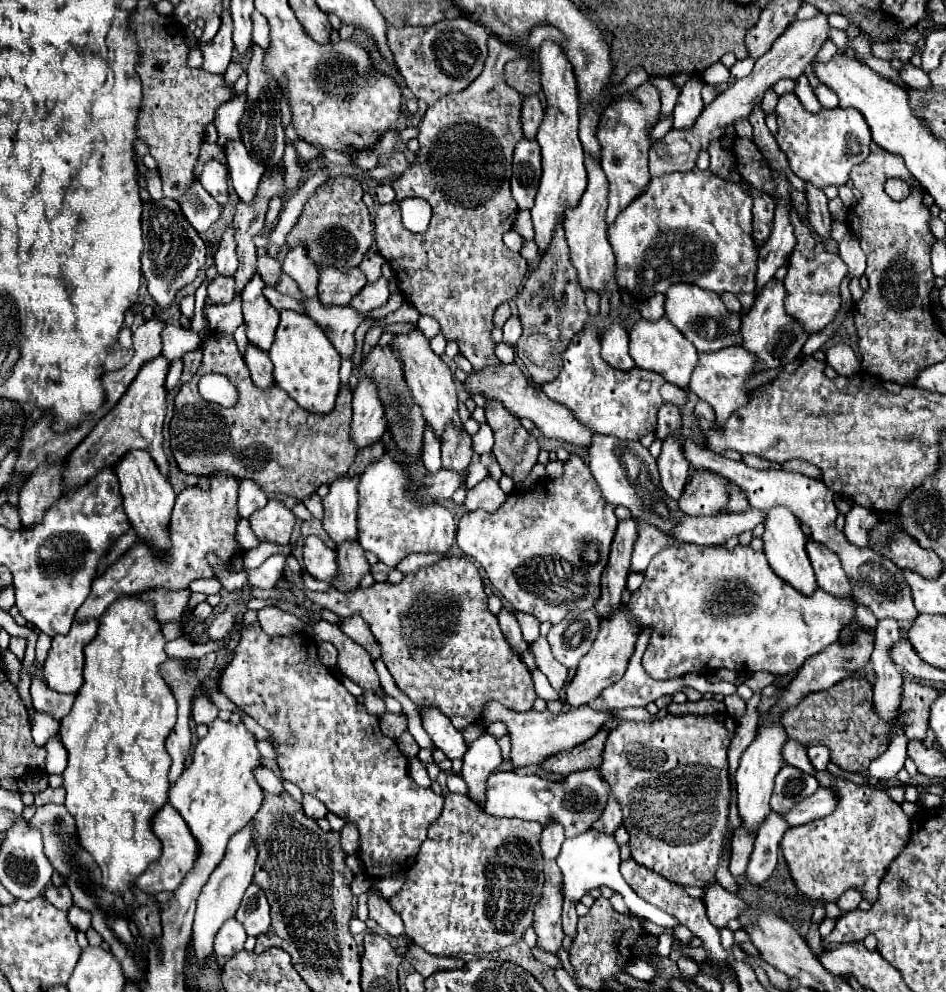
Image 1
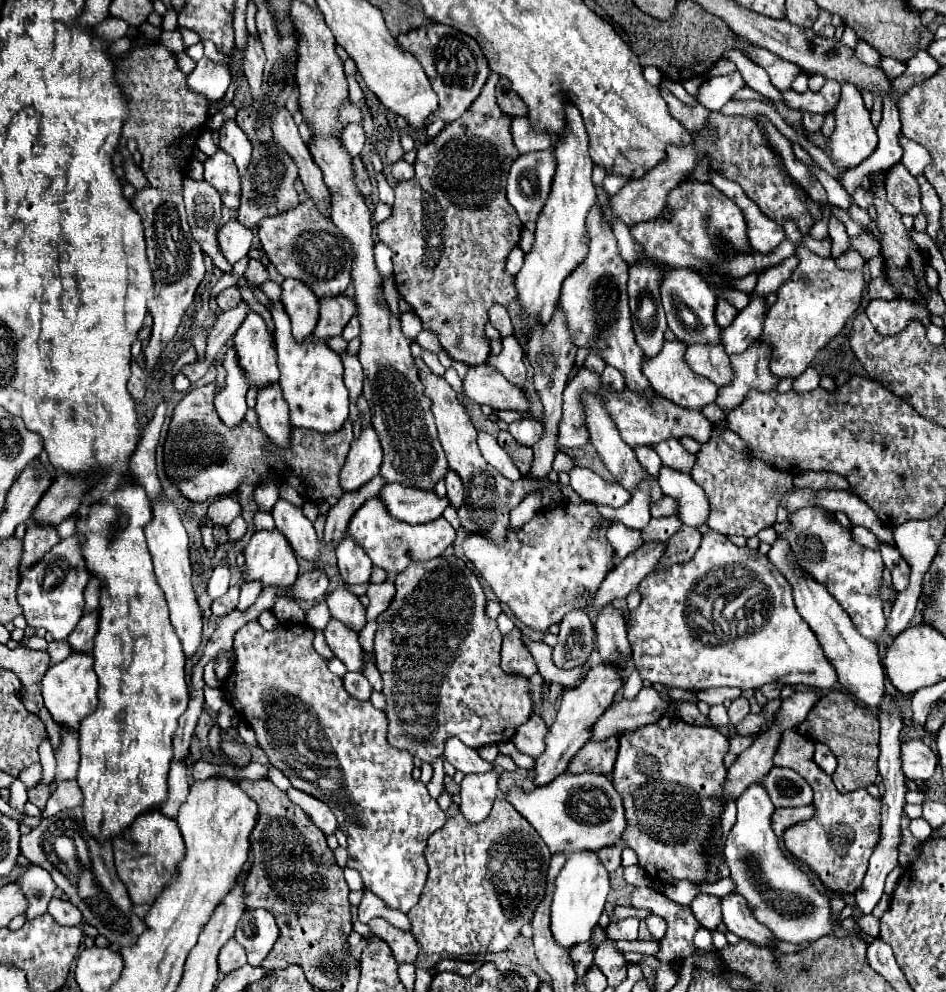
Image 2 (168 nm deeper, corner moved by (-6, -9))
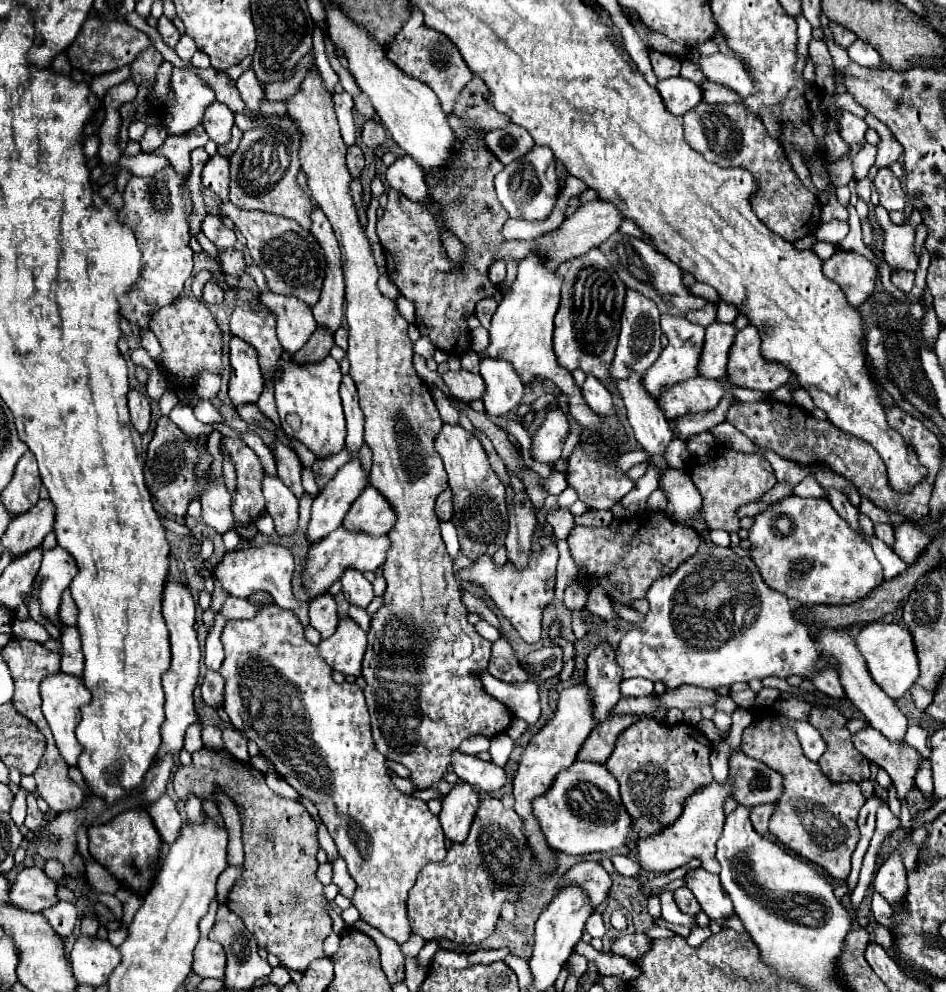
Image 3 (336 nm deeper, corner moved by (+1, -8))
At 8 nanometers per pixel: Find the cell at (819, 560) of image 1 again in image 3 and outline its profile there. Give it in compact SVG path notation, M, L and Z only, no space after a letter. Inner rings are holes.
M790 495L776 505L772 505L762 515L756 515L756 521L750 529L752 541L752 559L760 567L764 581L784 593L788 599L796 599L804 605L852 605L864 599L872 589L876 589L882 577L882 565L872 553L872 547L844 525L844 519L832 509L826 499L804 499L798 495Z

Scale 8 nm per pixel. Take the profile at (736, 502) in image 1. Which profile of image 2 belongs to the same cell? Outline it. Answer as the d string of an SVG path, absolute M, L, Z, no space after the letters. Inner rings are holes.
M717 426L711 440L697 452L691 476L709 496L711 514L707 518L707 526L725 536L749 538L757 536L759 530L773 526L777 512L775 490L793 488L791 474L767 466L767 462L759 462L759 458L751 456L747 444L733 430L721 430Z

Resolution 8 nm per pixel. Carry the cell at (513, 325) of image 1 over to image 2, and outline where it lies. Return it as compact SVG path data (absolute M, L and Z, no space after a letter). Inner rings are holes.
M515 336L503 338L503 352L497 356L489 356L487 364L499 370L511 384L527 390L527 368L523 364L523 348Z

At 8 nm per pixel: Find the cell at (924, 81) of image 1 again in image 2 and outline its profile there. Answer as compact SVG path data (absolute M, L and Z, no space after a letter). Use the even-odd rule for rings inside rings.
M881 58L879 68L883 68L883 70L885 70L885 74L893 80L893 78L897 78L899 74L903 74L905 64L903 64L903 62L899 62L899 60L895 60L895 58Z

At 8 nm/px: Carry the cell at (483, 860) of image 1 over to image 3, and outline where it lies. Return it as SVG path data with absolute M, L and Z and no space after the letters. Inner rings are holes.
M486 797L482 799L478 813L474 817L470 835L462 843L452 843L448 855L440 863L428 863L418 873L416 885L408 893L408 919L412 933L418 933L426 941L448 939L458 945L478 945L488 939L500 919L504 903L516 905L520 901L520 885L526 883L530 869L534 865L534 853L524 835L524 823L514 809L506 809L500 799Z

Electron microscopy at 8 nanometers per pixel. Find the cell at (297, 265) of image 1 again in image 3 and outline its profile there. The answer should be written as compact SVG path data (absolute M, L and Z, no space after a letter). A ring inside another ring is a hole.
M264 293L260 299L272 309L276 317L276 333L280 345L290 355L294 355L316 329L310 305L306 305L296 297L276 295L276 293Z

